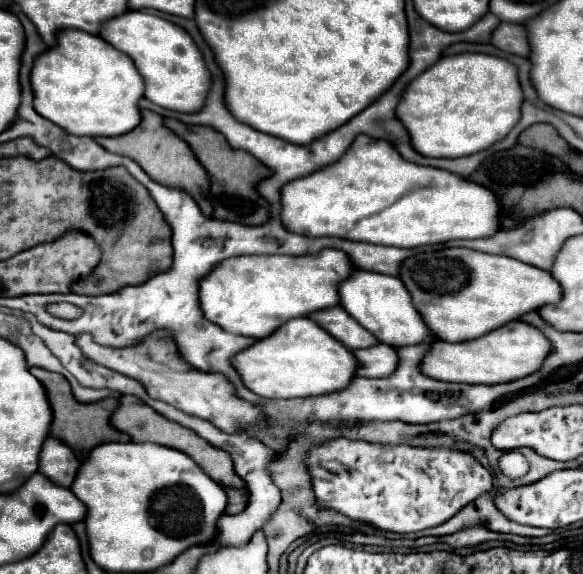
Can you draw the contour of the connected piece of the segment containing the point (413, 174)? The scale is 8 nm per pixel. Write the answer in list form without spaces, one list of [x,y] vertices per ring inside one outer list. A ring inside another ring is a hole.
[[[358,135],[352,149],[336,163],[282,187],[282,203],[282,221],[290,231],[304,237],[340,237],[348,241],[366,241],[406,249],[440,245],[454,239],[488,239],[500,231],[502,211],[500,199],[488,187],[444,169],[406,161],[390,141],[372,139],[368,135]]]

